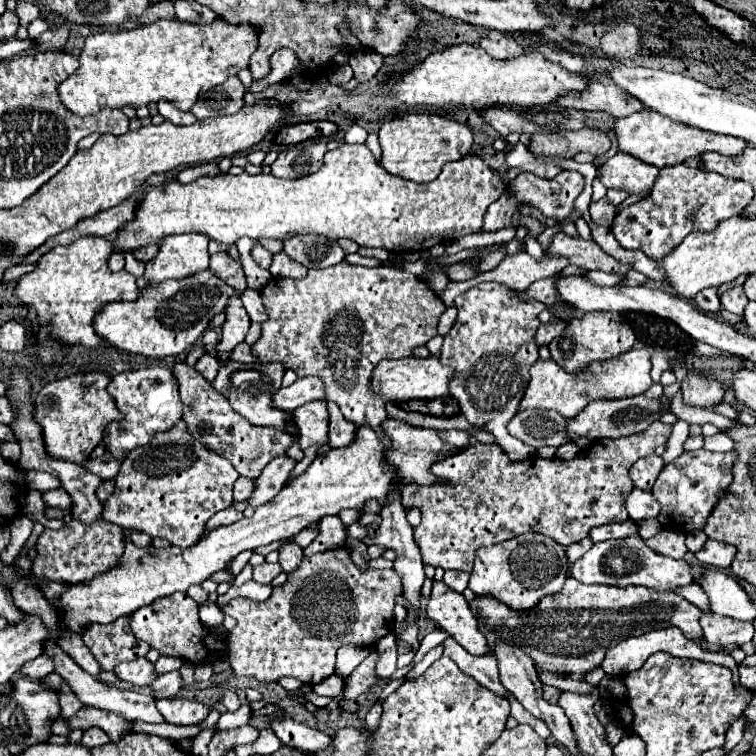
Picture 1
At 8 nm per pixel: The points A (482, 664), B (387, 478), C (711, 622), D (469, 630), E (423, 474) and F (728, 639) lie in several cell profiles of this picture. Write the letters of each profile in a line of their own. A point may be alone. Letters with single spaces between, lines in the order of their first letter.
A
B E
C F
D

